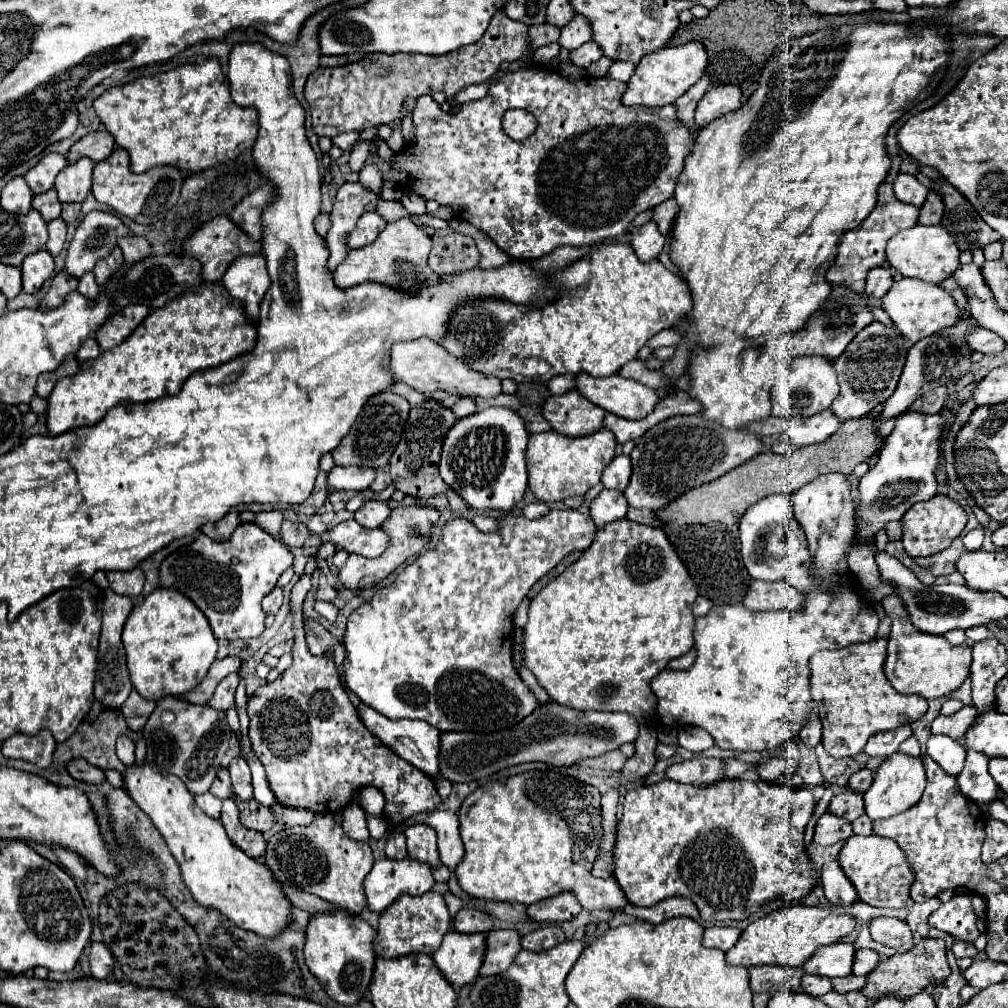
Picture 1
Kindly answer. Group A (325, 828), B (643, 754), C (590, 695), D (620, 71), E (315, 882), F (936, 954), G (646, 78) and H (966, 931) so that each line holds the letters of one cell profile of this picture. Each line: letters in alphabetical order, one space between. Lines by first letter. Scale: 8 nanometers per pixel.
A E
B C
D
F
G
H

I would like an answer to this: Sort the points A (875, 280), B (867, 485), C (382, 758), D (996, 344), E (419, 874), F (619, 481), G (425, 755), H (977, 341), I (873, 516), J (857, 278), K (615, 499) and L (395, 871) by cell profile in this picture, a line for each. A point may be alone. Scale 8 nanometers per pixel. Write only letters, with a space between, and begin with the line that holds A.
A
B I
C
D H
E L
F
G
J
K

